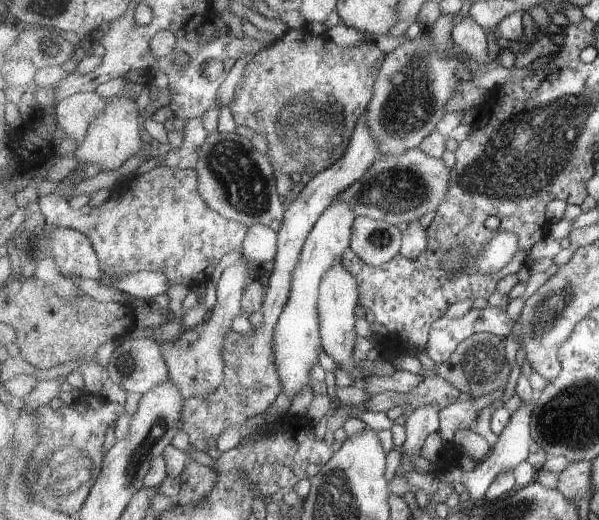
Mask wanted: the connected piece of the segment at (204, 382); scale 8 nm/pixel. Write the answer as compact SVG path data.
M238 261L225 269L217 282L217 303L213 306L208 319L200 326L184 331L173 341L159 343L169 368L170 378L179 384L185 399L190 397L206 399L224 382L225 360L222 356L224 342L232 330L234 318L243 315L242 299L250 281L248 266L243 262Z

